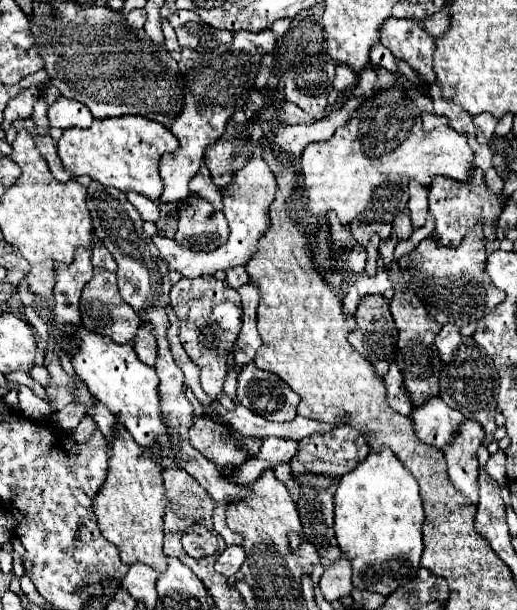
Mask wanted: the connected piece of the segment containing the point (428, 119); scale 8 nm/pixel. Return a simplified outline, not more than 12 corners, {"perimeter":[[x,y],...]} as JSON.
{"perimeter":[[423,113],[423,129],[447,125],[443,115]]}

